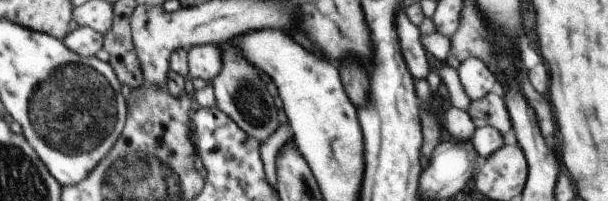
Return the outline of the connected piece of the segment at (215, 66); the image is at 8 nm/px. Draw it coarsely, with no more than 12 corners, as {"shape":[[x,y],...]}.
{"shape":[[220,43],[187,50],[189,78],[211,81],[222,67]]}

